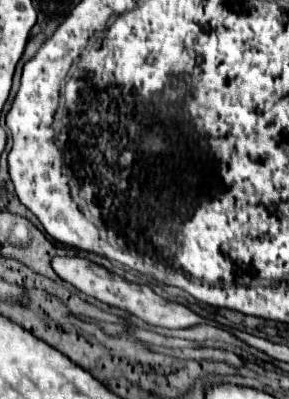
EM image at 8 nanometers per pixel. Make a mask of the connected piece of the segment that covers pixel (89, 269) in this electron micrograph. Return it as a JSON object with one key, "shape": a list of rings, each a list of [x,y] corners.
{"shape":[[[55,257],[51,265],[53,265],[53,271],[63,281],[71,283],[81,293],[85,293],[85,295],[89,295],[89,297],[93,297],[93,299],[97,299],[101,303],[107,303],[111,307],[129,311],[131,315],[143,319],[149,325],[183,329],[183,327],[193,327],[193,325],[199,325],[199,323],[209,323],[207,319],[199,317],[197,313],[193,313],[191,309],[187,309],[185,305],[179,305],[179,303],[173,303],[173,301],[167,301],[167,299],[159,297],[157,293],[153,293],[151,287],[139,285],[139,283],[129,283],[123,277],[119,277],[115,273],[109,273],[105,267],[101,267],[97,263],[91,263],[87,259],[81,259],[81,257]]]}

